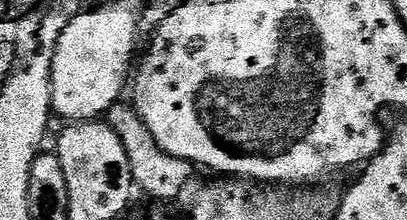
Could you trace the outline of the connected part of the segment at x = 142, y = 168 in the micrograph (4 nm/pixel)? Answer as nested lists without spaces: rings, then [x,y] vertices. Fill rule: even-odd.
[[[117,104],[108,111],[106,121],[112,127],[113,132],[122,140],[126,148],[126,156],[130,160],[132,169],[132,181],[144,194],[157,198],[157,203],[168,204],[172,202],[192,182],[194,167],[192,163],[182,160],[178,156],[170,156],[161,148],[154,136],[150,136],[150,130],[146,124],[136,115],[135,109],[128,104]]]

